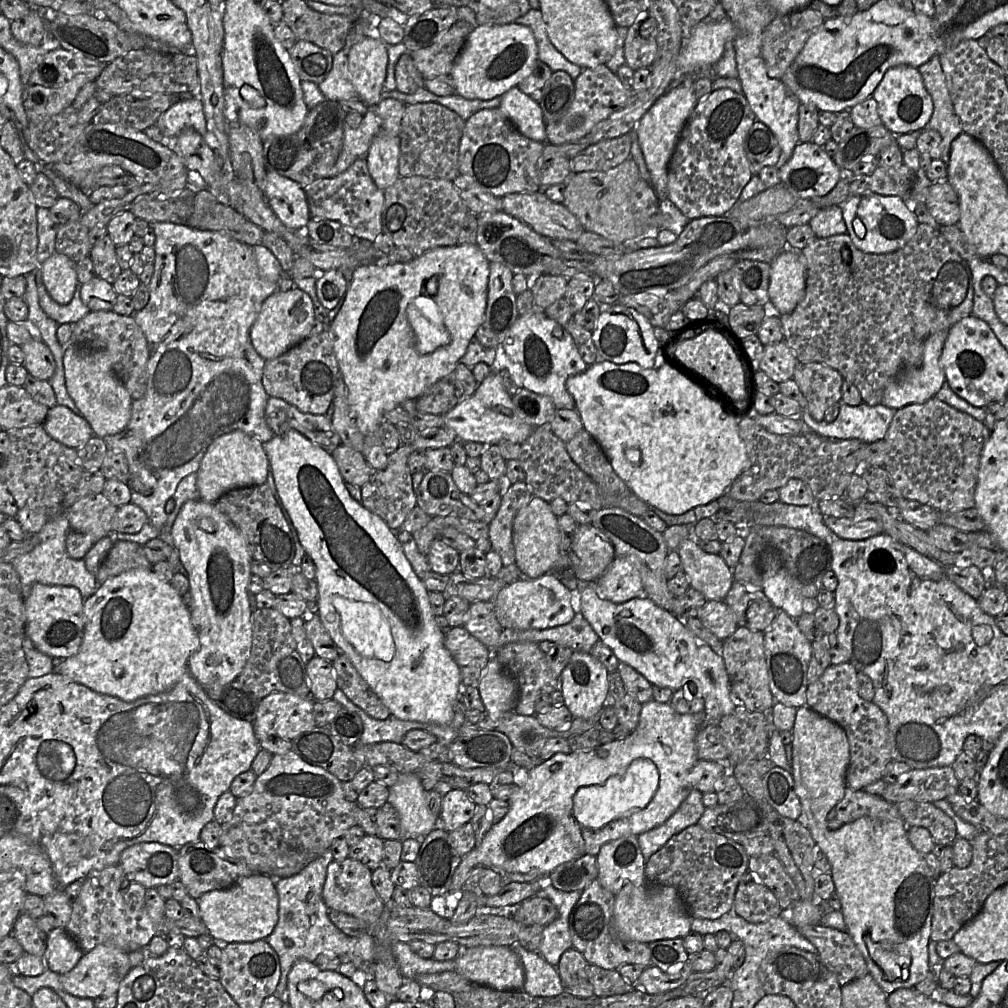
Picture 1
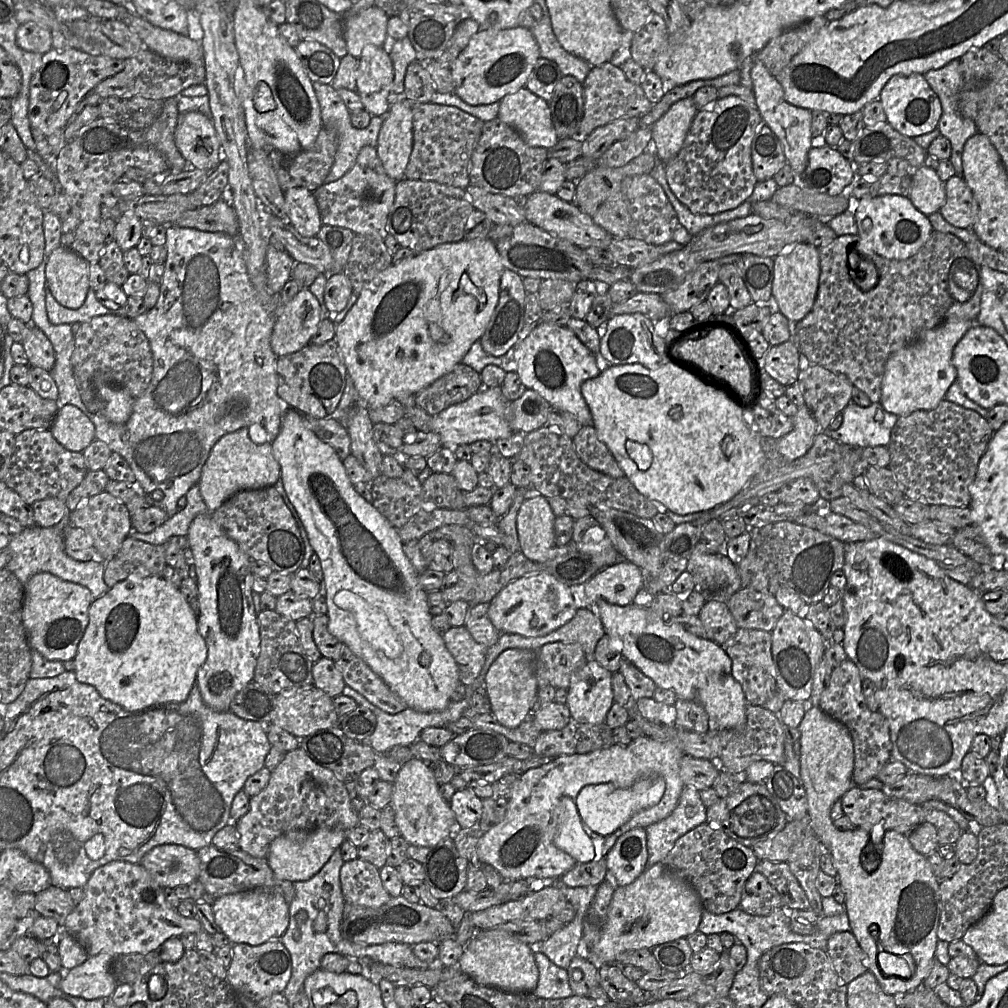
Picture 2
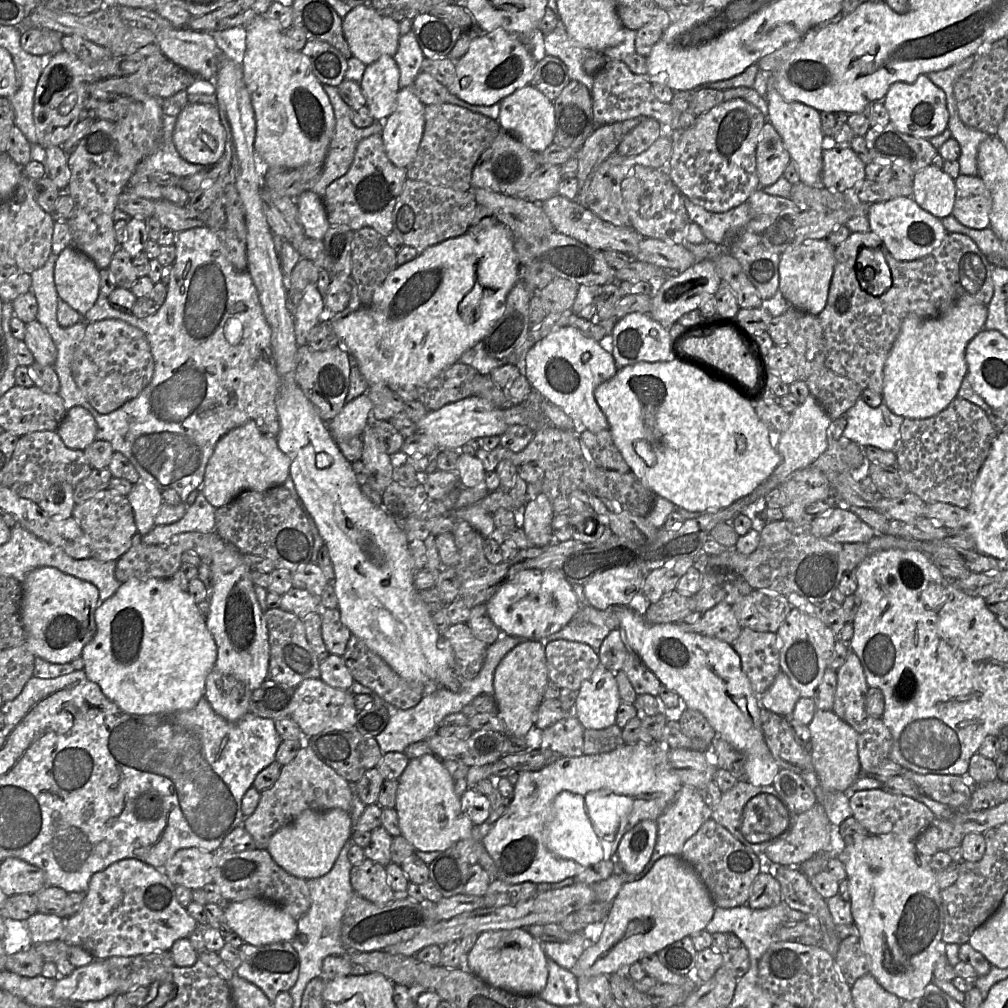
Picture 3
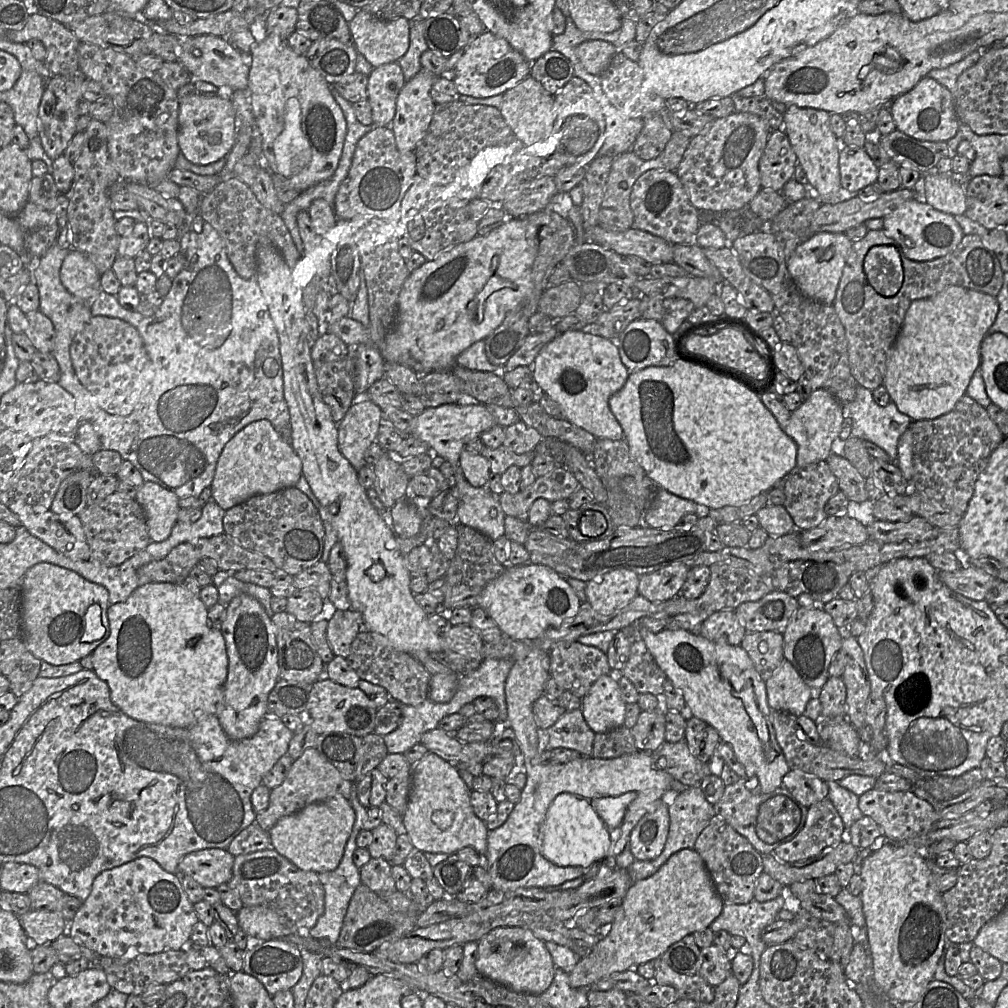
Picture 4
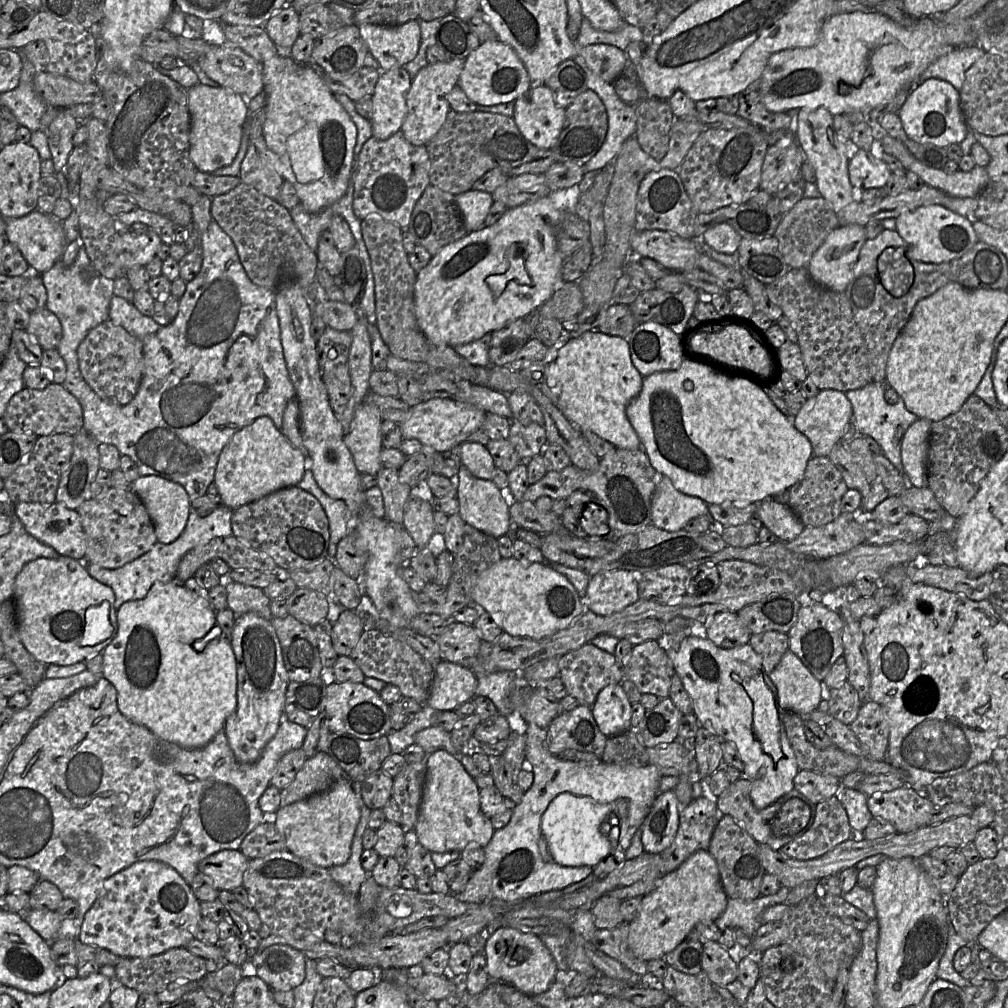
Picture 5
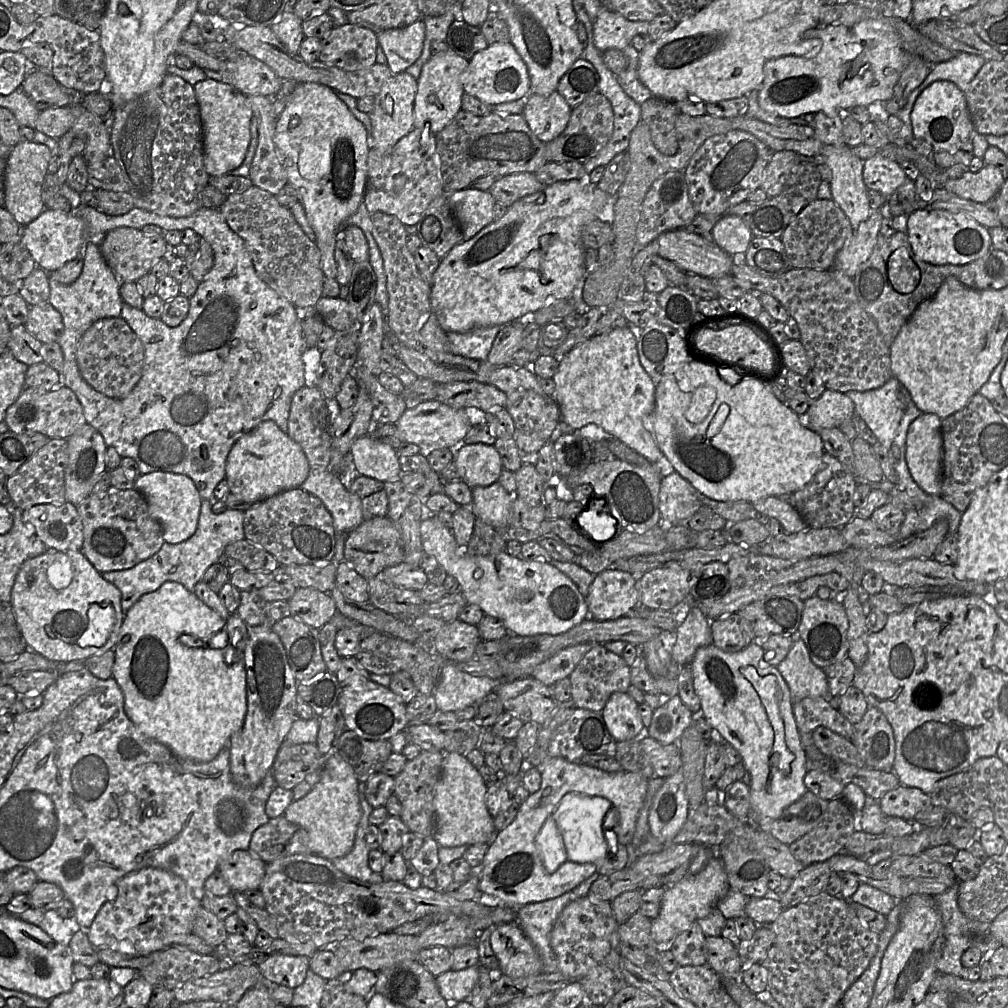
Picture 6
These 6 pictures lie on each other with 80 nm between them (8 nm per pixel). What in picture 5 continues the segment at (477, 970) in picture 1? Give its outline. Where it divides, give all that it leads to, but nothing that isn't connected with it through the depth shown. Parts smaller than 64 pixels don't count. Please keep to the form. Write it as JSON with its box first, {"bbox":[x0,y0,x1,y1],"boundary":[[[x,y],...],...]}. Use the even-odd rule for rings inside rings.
{"bbox":[483,927,556,996],"boundary":[[[500,927],[489,937],[483,951],[491,980],[513,986],[523,994],[536,996],[546,992],[555,981],[556,963],[540,937],[510,927]]]}

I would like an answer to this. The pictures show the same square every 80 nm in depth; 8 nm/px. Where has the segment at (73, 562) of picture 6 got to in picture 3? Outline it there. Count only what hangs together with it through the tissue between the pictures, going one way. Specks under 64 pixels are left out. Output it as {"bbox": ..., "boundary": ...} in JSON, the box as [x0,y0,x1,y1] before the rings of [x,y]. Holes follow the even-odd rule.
{"bbox":[21,567,100,664],"boundary":[[[53,567],[30,571],[22,583],[21,620],[25,630],[25,645],[35,656],[53,664],[71,663],[81,656],[82,650],[96,633],[95,609],[100,603],[97,587],[89,582],[65,574]]]}

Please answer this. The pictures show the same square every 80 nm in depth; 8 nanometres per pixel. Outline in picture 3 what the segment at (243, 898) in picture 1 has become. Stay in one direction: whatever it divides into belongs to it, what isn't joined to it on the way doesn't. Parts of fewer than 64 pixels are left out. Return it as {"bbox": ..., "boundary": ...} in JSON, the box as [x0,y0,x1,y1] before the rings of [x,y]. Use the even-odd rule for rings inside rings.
{"bbox":[223,898,297,944],"boundary":[[[252,898],[230,902],[223,910],[232,932],[246,944],[290,942],[297,934],[297,920],[271,901]]]}

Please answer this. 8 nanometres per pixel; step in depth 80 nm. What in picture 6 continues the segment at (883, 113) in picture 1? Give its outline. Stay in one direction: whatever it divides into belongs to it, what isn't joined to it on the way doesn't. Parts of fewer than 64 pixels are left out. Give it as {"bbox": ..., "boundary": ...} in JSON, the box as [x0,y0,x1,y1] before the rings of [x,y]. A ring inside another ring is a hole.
{"bbox":[911,80,974,153],"boundary":[[[947,80],[935,81],[921,92],[911,111],[911,123],[917,143],[914,148],[922,153],[935,150],[956,152],[972,139],[974,131],[965,93]]]}

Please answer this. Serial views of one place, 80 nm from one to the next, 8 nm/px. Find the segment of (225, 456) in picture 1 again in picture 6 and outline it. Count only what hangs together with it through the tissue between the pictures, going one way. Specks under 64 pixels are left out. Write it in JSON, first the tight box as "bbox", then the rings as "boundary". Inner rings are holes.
{"bbox":[225,421,309,504],"boundary":[[[264,421],[232,446],[226,461],[225,481],[230,493],[246,504],[254,504],[299,488],[307,479],[309,462],[302,448],[273,421]]]}

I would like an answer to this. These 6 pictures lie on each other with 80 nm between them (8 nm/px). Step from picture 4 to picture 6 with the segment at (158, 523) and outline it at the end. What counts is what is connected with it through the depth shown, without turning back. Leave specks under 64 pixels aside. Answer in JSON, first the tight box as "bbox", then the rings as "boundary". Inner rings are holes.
{"bbox":[134,472,203,544],"boundary":[[[169,472],[143,474],[135,480],[134,489],[145,497],[149,514],[160,523],[167,544],[182,543],[195,534],[203,499],[189,477]]]}

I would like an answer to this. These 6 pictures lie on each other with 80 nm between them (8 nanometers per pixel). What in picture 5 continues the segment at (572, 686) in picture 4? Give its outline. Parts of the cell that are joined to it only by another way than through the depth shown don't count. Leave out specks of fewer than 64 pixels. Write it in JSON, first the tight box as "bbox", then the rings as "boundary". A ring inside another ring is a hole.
{"bbox":[558,643,625,707],"boundary":[[[591,643],[560,656],[558,660],[558,677],[564,683],[568,694],[575,697],[579,705],[591,707],[602,689],[611,684],[621,684],[625,678],[624,670],[617,664],[615,656]]]}

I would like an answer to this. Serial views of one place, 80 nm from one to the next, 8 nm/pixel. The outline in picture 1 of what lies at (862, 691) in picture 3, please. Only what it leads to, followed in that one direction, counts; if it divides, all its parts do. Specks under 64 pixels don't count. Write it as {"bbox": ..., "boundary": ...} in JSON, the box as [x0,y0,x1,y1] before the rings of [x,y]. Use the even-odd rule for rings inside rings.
{"bbox":[806,662,892,790],"boundary":[[[850,662],[831,664],[819,679],[808,684],[806,705],[844,729],[850,751],[846,784],[852,790],[863,790],[869,784],[882,779],[886,766],[892,760],[887,717],[874,702],[859,695],[857,673]]]}

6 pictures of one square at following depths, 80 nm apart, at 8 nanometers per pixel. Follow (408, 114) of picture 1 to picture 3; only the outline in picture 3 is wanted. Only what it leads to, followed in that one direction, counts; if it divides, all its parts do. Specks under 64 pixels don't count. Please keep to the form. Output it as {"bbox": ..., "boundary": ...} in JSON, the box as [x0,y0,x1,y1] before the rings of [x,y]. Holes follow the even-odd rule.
{"bbox":[406,105,501,191],"boundary":[[[456,105],[425,106],[423,136],[414,160],[406,167],[407,178],[456,191],[472,191],[472,169],[501,130],[497,120]]]}

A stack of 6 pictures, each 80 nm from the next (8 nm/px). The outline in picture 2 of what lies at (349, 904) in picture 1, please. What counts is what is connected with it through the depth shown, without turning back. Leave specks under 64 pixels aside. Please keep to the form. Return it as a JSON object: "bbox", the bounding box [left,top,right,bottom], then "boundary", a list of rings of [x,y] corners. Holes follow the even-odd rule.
{"bbox":[340,858,392,908],"boundary":[[[359,858],[344,862],[340,883],[345,903],[379,908],[392,898],[382,884],[380,869]]]}

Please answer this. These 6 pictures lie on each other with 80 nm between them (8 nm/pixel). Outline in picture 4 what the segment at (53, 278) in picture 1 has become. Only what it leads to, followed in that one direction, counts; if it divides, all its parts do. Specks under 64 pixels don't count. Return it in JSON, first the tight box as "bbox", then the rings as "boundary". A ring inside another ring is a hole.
{"bbox":[60,249,100,300],"boundary":[[[71,249],[64,258],[60,279],[64,287],[81,300],[96,300],[100,292],[100,277],[96,266],[84,254]]]}

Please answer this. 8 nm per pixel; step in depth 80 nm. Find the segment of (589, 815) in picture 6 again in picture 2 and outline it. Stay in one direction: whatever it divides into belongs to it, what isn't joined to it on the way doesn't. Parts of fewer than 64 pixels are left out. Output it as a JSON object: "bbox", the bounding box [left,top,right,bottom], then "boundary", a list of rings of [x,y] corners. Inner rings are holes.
{"bbox":[556,799,595,863],"boundary":[[[563,799],[565,814],[557,831],[556,846],[569,854],[577,863],[594,861],[595,850],[591,837],[585,830],[575,799]]]}

